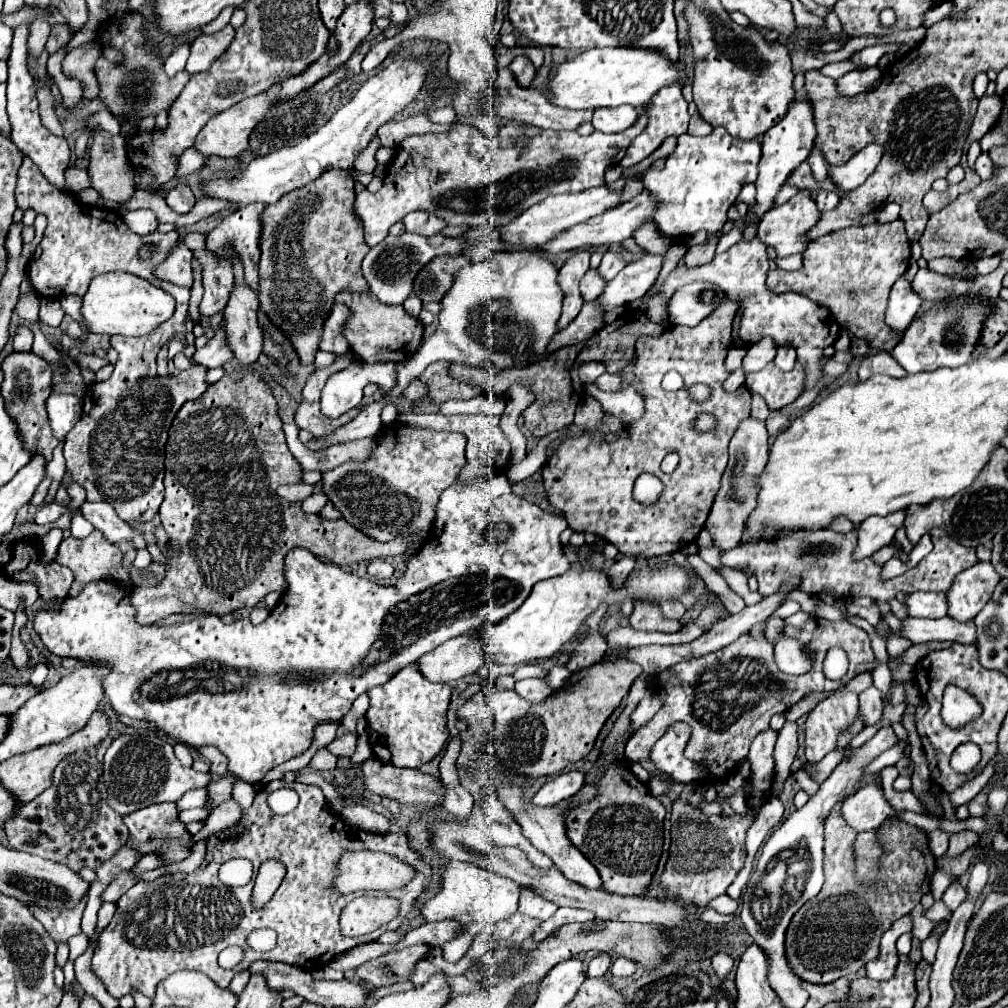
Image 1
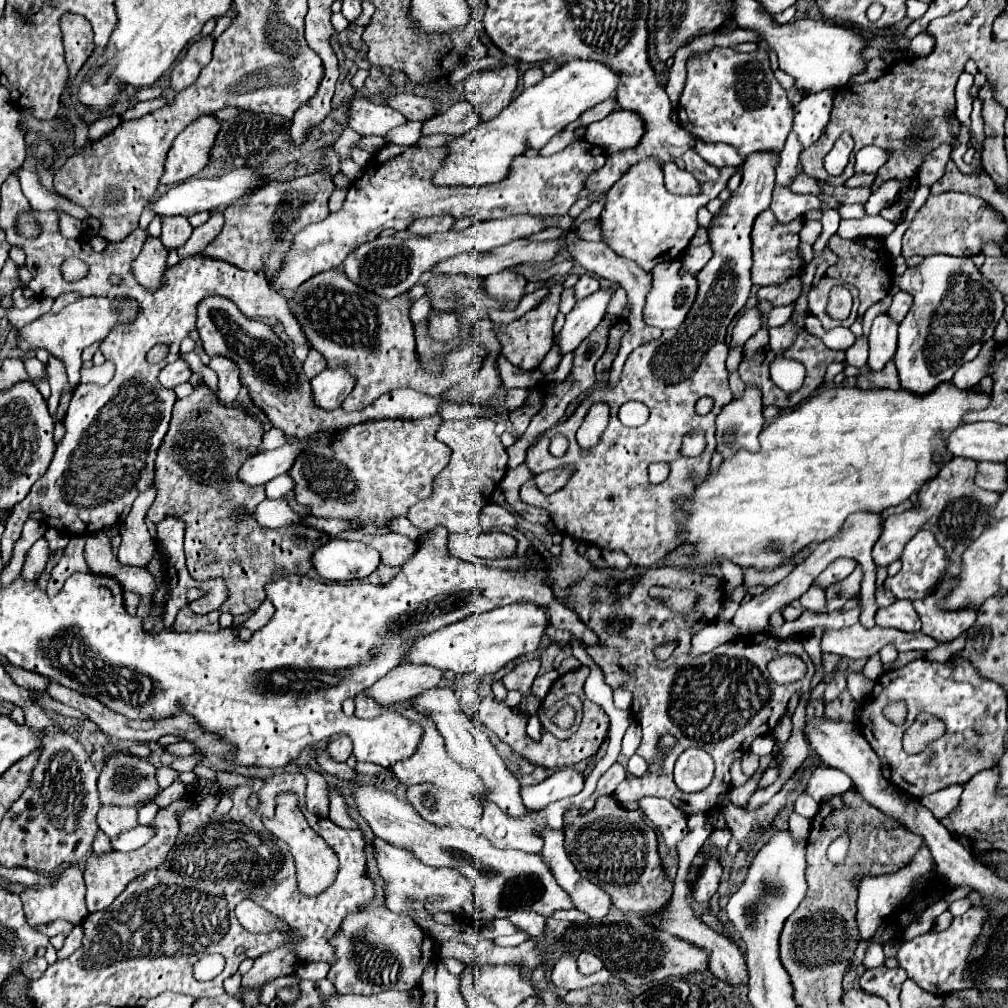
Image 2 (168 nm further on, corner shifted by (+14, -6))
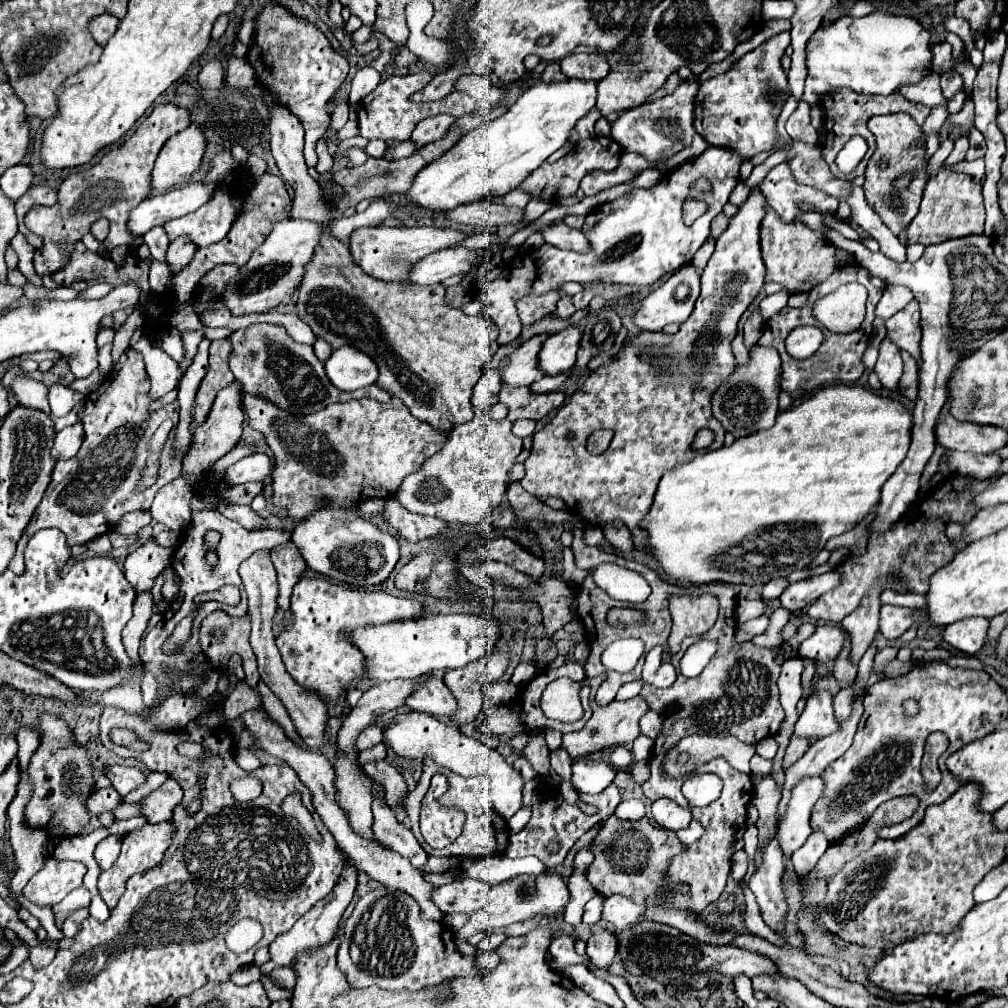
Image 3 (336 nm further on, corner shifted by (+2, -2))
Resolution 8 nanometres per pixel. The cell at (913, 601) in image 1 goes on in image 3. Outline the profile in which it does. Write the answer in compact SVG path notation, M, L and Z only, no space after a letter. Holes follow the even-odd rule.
M882 606L880 608L880 634L888 640L896 640L900 634L904 634L914 620L928 620L924 610L914 608L900 608L900 606Z

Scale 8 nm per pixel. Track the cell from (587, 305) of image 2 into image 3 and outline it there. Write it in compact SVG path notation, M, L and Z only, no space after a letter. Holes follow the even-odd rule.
M568 326L556 334L550 334L538 352L538 368L544 376L558 376L568 372L576 362L576 350L580 346L582 330Z

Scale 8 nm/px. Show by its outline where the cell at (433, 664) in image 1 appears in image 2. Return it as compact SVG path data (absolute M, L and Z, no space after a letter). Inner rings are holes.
M402 664L370 686L366 694L374 696L380 704L402 704L436 688L442 678L444 672L430 664Z

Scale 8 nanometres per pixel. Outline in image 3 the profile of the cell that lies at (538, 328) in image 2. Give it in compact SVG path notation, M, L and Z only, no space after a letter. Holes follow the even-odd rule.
M540 334L518 346L512 354L506 356L504 366L498 368L502 384L508 384L512 388L518 386L530 386L532 382L542 378L542 370L538 368L538 350L542 348L542 342L548 338L548 334Z

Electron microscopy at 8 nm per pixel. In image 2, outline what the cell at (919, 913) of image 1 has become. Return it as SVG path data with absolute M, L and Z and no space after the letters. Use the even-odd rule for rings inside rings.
M970 908L966 914L954 918L950 928L942 932L926 932L912 940L903 941L896 954L900 968L904 968L908 972L908 978L912 978L922 990L938 996L944 996L960 988L970 988L970 982L966 982L962 974L966 968L970 946L980 934L984 920L986 920L986 912L982 908Z

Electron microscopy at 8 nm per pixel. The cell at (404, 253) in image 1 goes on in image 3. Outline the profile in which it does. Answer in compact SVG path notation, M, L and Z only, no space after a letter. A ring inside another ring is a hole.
M374 226L374 228L358 228L350 234L348 240L348 250L352 254L352 260L372 278L386 280L386 282L400 282L406 278L410 268L424 256L450 248L458 244L466 234L456 232L456 230L440 230L434 226L414 226L414 228L384 228L384 226Z

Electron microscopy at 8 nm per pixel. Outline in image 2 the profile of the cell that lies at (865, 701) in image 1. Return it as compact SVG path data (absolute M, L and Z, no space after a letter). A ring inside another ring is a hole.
M852 672L848 674L848 692L852 694L852 698L856 702L864 702L866 700L866 694L872 692L874 688L874 682L864 678L860 672Z

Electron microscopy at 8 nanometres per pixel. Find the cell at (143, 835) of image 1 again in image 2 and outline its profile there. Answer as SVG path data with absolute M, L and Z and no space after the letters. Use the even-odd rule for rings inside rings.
M102 806L98 810L98 826L110 838L118 838L122 832L136 828L136 808L112 808Z

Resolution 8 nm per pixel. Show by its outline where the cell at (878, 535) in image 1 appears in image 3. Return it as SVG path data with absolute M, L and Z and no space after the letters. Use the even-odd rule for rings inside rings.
M836 570L828 572L828 574L822 574L822 576L812 576L812 578L802 580L802 582L794 582L780 596L782 608L786 608L788 612L804 610L810 602L818 600L824 592L838 586L838 582L840 582L840 574Z

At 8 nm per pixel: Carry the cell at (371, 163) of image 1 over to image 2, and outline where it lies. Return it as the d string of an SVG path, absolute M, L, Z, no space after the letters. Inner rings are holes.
M346 128L346 130L342 132L342 136L334 142L334 152L336 152L342 160L350 158L352 150L354 150L354 148L358 148L360 138L362 138L362 136L360 136L358 132L354 132L352 128Z

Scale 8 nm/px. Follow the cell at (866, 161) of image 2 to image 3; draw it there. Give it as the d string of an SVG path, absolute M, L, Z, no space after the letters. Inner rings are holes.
M942 106L935 107L931 110L929 117L922 126L922 130L924 130L924 140L922 142L926 142L926 136L928 136L930 130L940 130L940 126L942 126L946 117L947 110Z

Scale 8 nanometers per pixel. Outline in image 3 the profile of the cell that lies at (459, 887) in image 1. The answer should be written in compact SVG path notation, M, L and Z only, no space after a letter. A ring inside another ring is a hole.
M374 800L372 812L374 812L374 836L384 844L388 844L398 854L402 854L404 858L408 858L414 864L414 868L420 870L422 864L428 860L428 854L416 842L410 828L406 824L398 824L394 812L386 808L382 800Z

